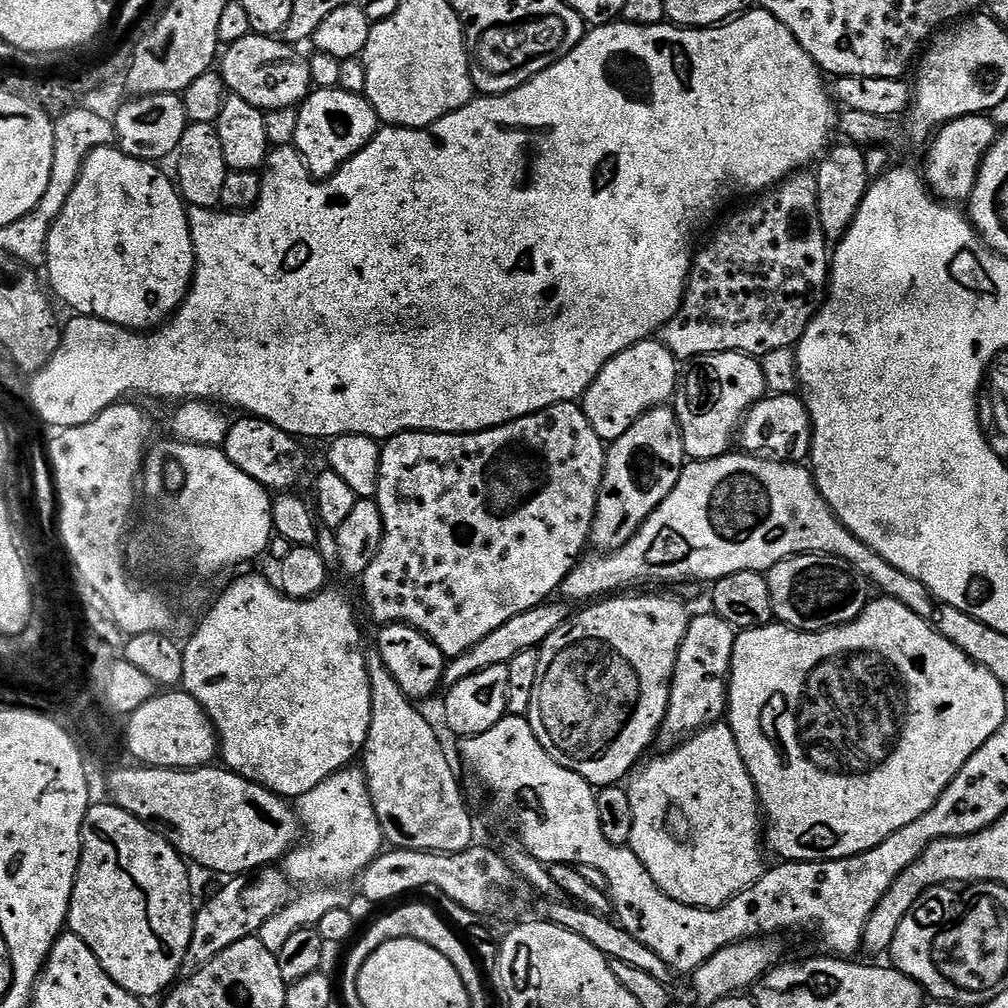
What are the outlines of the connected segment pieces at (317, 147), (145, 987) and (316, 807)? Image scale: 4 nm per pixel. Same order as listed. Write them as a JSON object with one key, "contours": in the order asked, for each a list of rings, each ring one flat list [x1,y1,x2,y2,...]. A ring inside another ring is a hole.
{"contours":[[[339,86,331,87,317,87,309,92,298,108,298,134,294,147,310,174,318,180,326,180,335,174,347,160,354,158,354,154,361,152,382,127,367,96,350,94]],[[111,802,93,803,89,807,82,826,80,865,70,898,66,928,90,946,102,970,106,970,106,974,130,994,149,998,159,992,167,993,177,983,176,975,184,968,194,926,192,880,188,877,187,867,189,865,176,847,134,818,134,814]],[[349,766,335,772,326,778,326,782,299,796,294,811,306,833,306,839,282,861,282,871,293,885,355,881,385,847,382,826,378,822,378,814,374,814,374,802,370,798,363,767]]]}

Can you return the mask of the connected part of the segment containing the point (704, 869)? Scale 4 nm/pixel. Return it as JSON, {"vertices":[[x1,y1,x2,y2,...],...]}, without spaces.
{"vertices":[[726,722,711,724,708,728,704,728,696,733,696,735,689,736,679,746,660,755,664,756,650,761,648,765,645,763,631,777,631,780,633,780,628,788,628,793,630,794,630,806,634,806,634,834,632,835,630,847,634,854,638,854,642,866,646,866,646,870,650,870,650,878,654,878,654,882,658,882,658,886,667,896,695,908,720,908,742,890,754,886,754,882,758,882,758,878,762,878,766,871,764,856,760,853,760,844,762,848,762,809,760,798,757,796,754,782,746,770,746,762,742,762,742,754,738,750,738,742,734,738,734,730]]}

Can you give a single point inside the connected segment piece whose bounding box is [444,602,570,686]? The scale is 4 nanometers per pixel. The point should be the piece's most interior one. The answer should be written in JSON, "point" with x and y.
{"point":[530,629]}

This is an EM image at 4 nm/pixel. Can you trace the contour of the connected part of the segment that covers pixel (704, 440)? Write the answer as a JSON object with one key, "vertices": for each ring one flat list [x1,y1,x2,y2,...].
{"vertices":[[715,352,712,356,697,356,687,365,688,373,683,373,674,397,676,417,682,430,684,454,689,461,713,460,725,455,733,447,734,437,748,411,765,399,764,375,759,359,741,352]]}

